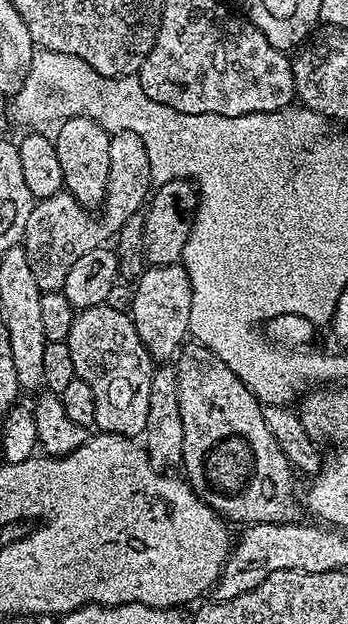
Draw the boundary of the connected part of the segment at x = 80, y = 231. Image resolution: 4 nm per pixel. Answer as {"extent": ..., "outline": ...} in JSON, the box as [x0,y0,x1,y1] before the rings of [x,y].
{"extent":[23,130,151,292],"outline":[[[117,130],[110,135],[109,145],[111,146],[111,174],[107,178],[107,194],[101,217],[96,220],[96,215],[82,210],[81,204],[75,202],[75,198],[70,195],[64,197],[65,205],[61,208],[61,196],[52,196],[46,200],[38,200],[31,210],[31,218],[27,218],[25,227],[25,239],[23,247],[27,254],[27,262],[31,265],[31,274],[35,274],[35,282],[39,282],[41,292],[59,292],[65,287],[67,270],[75,266],[76,260],[83,258],[87,250],[95,250],[102,247],[120,230],[123,222],[127,221],[131,215],[142,211],[146,207],[151,196],[151,162],[147,162],[147,146],[143,146],[143,138],[135,134],[132,130]]]}

